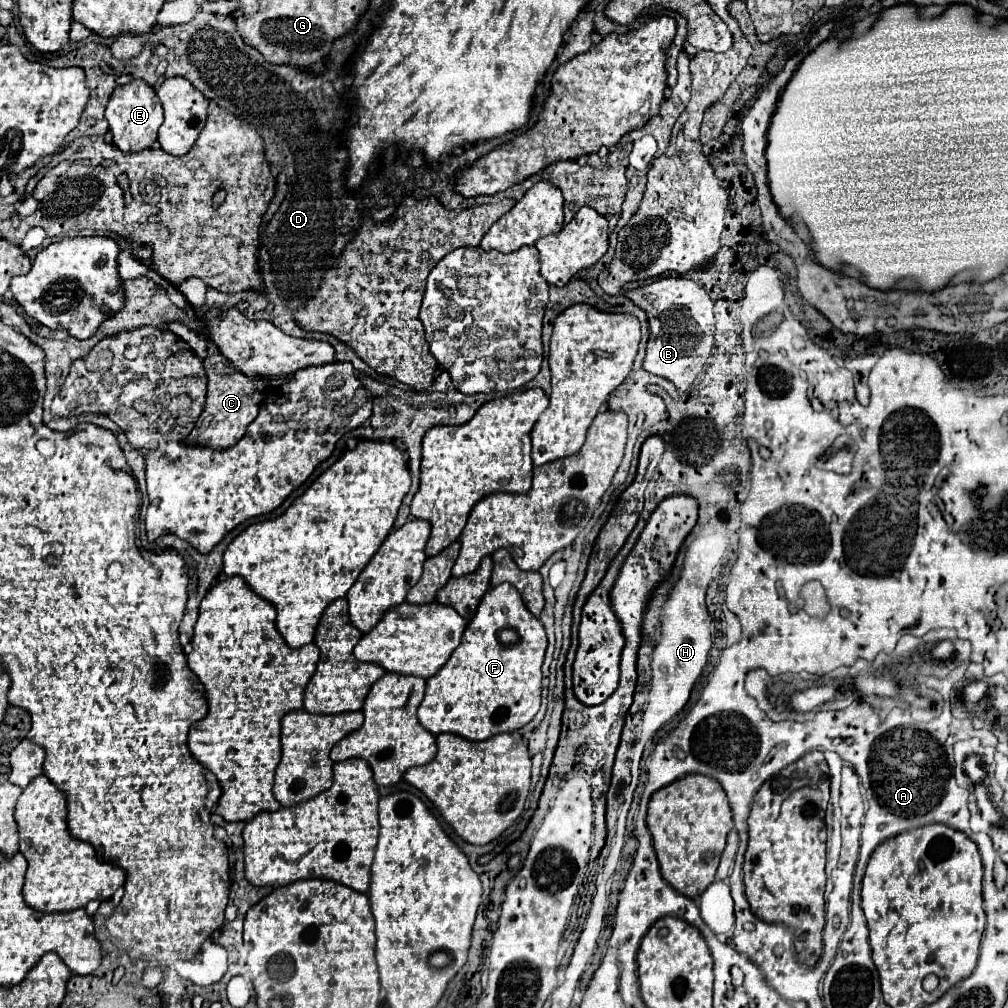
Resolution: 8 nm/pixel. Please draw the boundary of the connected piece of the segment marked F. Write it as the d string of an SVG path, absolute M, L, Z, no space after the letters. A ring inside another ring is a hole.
M509 583L491 587L475 617L469 621L461 645L455 649L451 659L427 679L425 697L419 705L419 723L433 735L453 733L469 741L485 741L497 733L511 733L527 725L539 711L541 705L541 663L547 647L543 623L525 609L525 603L517 589Z

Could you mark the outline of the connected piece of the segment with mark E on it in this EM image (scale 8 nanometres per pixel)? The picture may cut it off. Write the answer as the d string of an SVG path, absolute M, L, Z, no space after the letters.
M133 81L113 91L105 117L109 121L109 131L113 133L113 143L125 153L135 153L149 149L157 141L157 131L163 123L163 107L159 105L153 87L149 87L145 81Z

